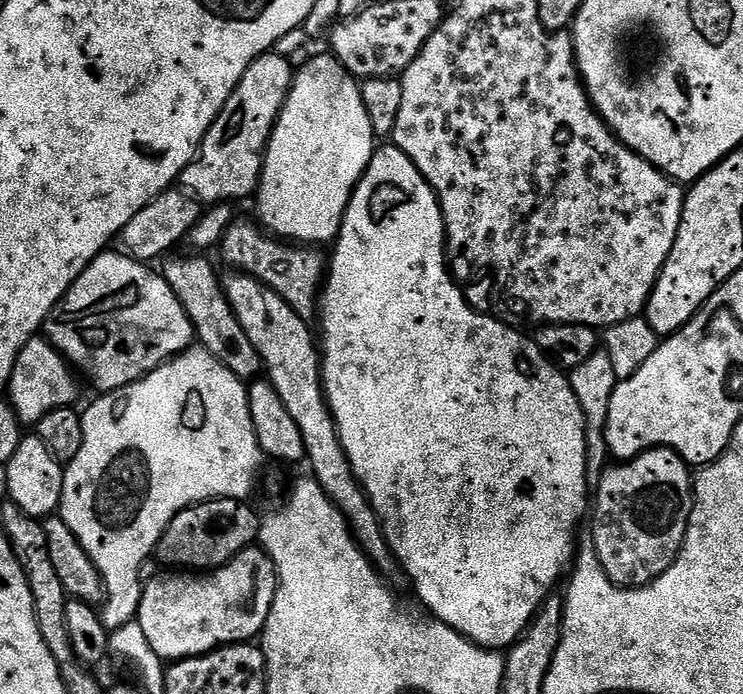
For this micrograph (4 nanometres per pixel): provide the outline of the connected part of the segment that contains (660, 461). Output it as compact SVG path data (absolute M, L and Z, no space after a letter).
M649 448L632 460L616 462L605 468L600 483L594 488L590 531L592 544L596 547L596 559L617 588L640 588L670 570L684 548L693 499L694 476L690 465L673 448Z

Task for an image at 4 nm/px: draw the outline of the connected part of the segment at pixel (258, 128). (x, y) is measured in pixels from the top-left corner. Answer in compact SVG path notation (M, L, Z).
M265 54L248 67L246 74L242 74L240 85L230 94L215 122L208 127L195 160L180 176L183 191L208 206L217 202L237 202L243 196L251 197L255 193L260 186L264 150L272 137L272 127L276 125L292 88L294 68L288 64L291 63L283 56Z

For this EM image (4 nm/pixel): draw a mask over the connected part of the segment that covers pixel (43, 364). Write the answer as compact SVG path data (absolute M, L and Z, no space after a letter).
M37 334L30 338L30 342L26 342L26 346L22 346L14 362L14 370L8 379L6 400L18 414L21 424L35 426L42 422L42 418L46 418L46 414L50 414L50 410L67 408L77 403L75 379L74 369L63 354L47 338Z

